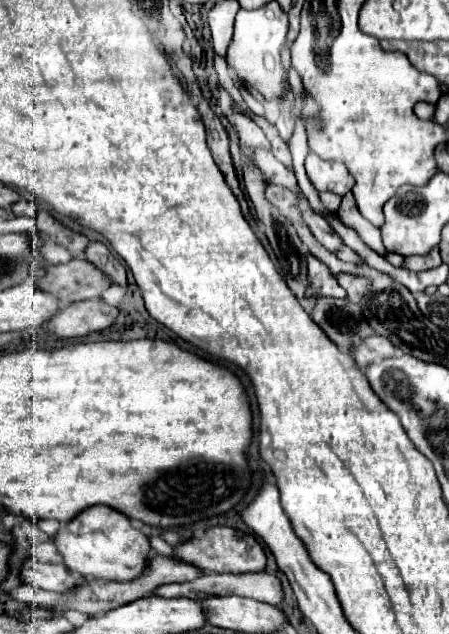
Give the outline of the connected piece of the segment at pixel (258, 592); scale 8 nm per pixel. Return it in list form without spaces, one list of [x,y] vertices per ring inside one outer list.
[[[202,572],[198,578],[190,580],[190,582],[180,582],[180,584],[164,584],[158,590],[152,592],[154,596],[160,598],[190,598],[190,600],[206,600],[210,596],[246,596],[246,598],[254,598],[260,602],[268,602],[268,604],[280,604],[282,600],[282,586],[280,580],[272,574],[266,572],[254,572],[254,574],[210,574],[210,572]]]

